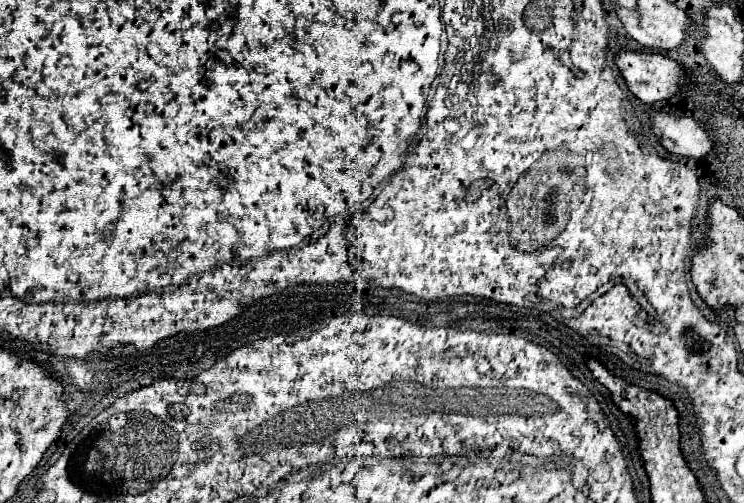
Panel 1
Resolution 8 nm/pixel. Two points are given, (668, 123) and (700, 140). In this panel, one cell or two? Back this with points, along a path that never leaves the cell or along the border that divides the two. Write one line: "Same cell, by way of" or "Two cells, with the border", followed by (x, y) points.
Same cell, by way of (685, 135)

